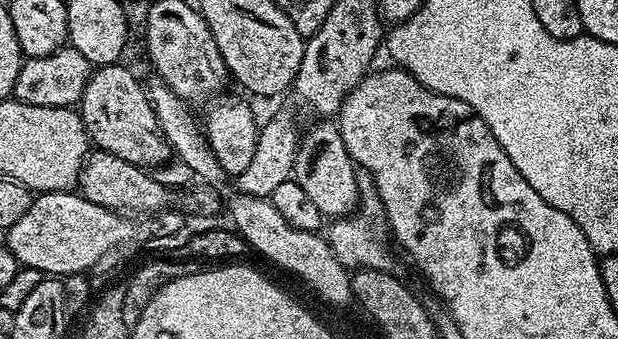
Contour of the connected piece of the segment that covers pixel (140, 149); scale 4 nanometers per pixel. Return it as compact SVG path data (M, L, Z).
M126 63L105 64L92 71L77 111L83 118L90 143L100 152L117 154L125 162L133 162L144 170L155 170L158 164L172 159L173 153L163 136L147 97L146 87L126 68Z

